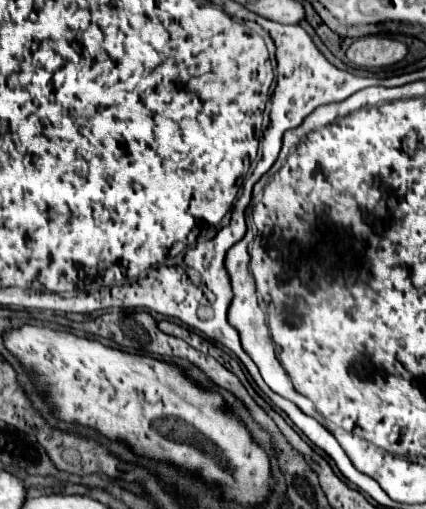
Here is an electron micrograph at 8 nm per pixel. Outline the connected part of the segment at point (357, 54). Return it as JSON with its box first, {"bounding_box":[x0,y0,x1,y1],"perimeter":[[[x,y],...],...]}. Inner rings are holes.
{"bounding_box":[346,35,408,67],"perimeter":[[[382,35],[360,37],[348,47],[346,57],[360,67],[386,67],[402,61],[408,55],[408,45]]]}

